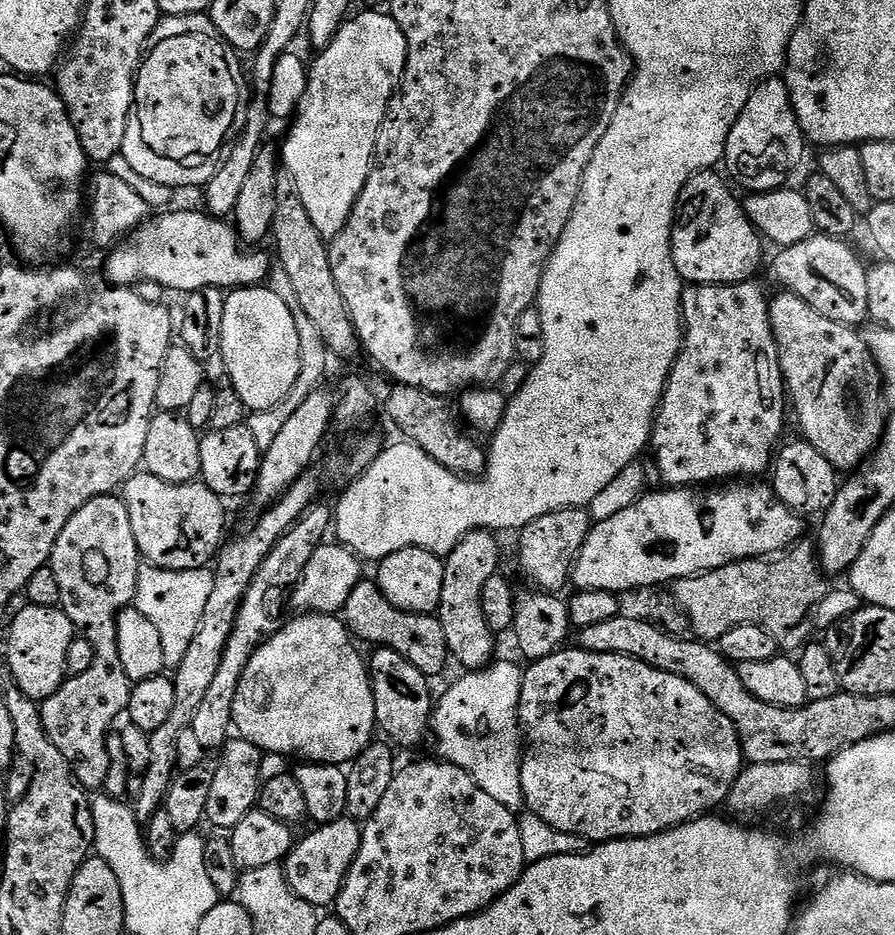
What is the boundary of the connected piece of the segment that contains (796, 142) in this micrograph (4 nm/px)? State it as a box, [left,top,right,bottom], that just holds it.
[724,77,807,193]

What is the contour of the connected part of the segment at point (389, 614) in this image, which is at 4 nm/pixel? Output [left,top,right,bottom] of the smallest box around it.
[342,579,450,678]

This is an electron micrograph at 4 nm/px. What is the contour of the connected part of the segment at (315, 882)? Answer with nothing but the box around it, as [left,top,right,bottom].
[282,814,361,910]

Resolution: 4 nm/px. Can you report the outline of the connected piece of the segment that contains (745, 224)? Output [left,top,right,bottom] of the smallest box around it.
[672,170,762,284]

